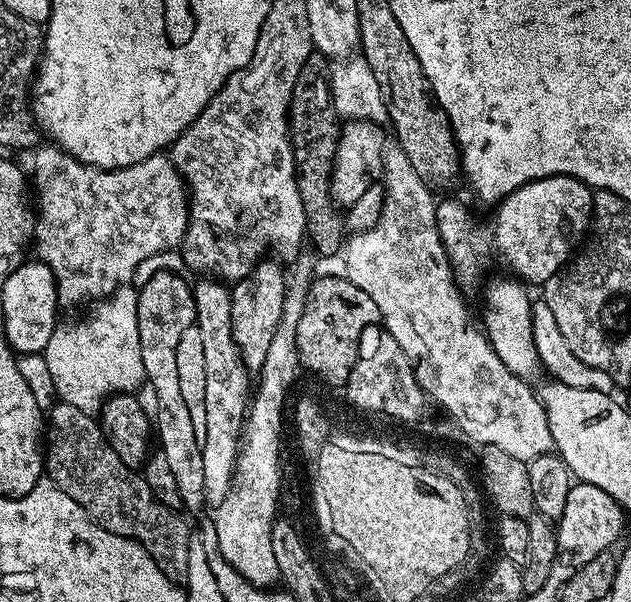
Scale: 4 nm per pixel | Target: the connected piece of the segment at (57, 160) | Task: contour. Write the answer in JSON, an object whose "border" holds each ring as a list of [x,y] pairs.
{"border":[[[56,144],[48,145],[42,145],[32,155],[31,182],[37,185],[36,205],[37,202],[41,205],[41,211],[38,209],[35,214],[36,257],[51,268],[55,298],[63,305],[77,306],[88,298],[104,299],[126,285],[137,266],[143,265],[148,258],[180,247],[189,223],[189,200],[185,181],[173,167],[168,153],[153,154],[139,164],[123,166],[119,170],[100,170],[97,166],[80,162]]]}

